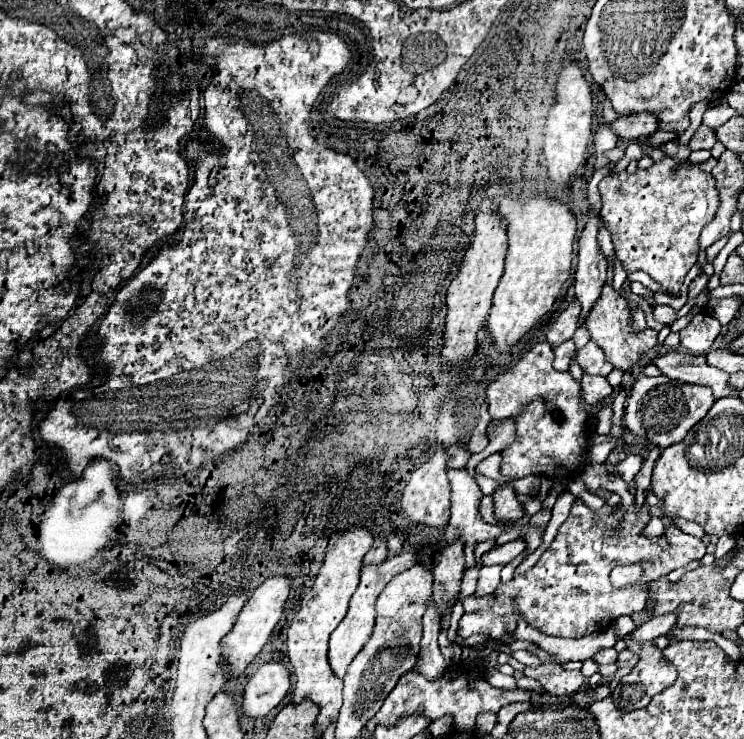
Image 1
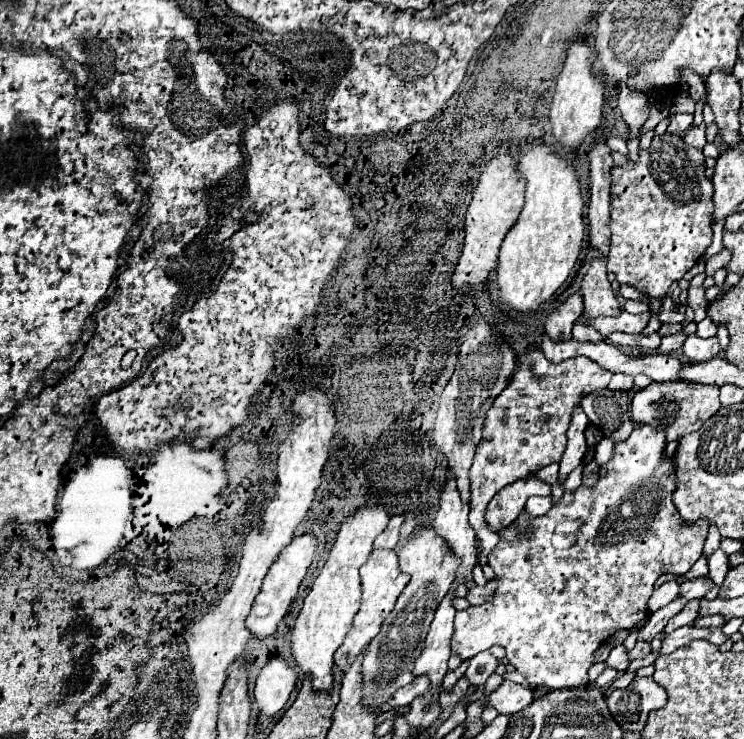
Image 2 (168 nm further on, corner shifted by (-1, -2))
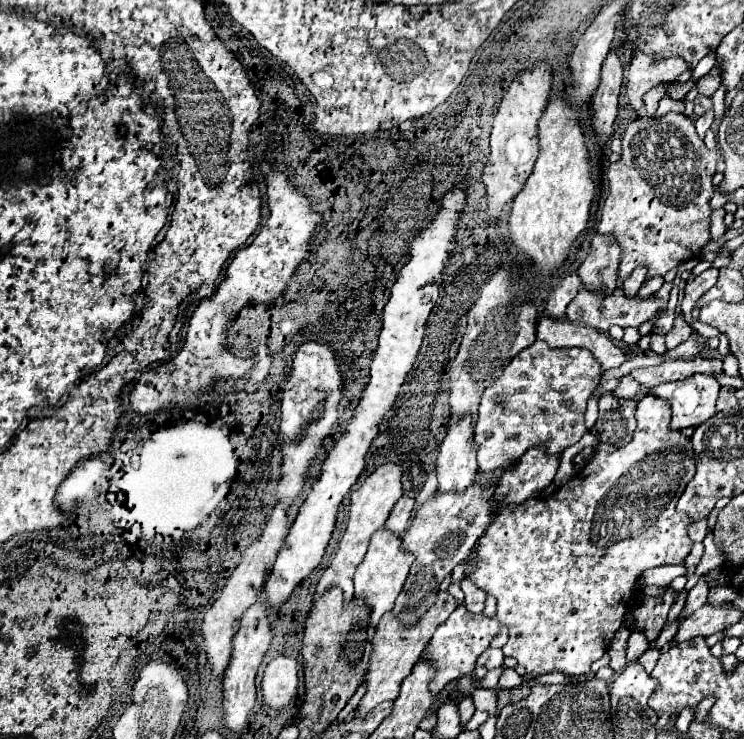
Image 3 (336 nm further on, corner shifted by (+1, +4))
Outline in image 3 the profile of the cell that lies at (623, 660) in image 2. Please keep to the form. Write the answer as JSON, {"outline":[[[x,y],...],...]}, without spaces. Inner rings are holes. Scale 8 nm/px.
{"outline":[[[633,632],[629,636],[629,642],[627,642],[627,660],[635,662],[647,648],[649,648],[649,642],[647,642],[645,634],[643,632]]]}

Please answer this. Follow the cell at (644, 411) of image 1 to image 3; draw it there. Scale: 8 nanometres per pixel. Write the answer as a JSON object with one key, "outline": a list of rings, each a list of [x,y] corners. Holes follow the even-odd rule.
{"outline":[[[693,374],[679,382],[667,382],[651,392],[673,406],[671,428],[681,430],[699,426],[715,414],[715,402],[719,394],[719,382],[707,374]]]}

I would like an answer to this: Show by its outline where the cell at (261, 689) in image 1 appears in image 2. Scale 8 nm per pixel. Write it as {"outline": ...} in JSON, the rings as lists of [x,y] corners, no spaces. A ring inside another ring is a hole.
{"outline":[[[269,660],[255,682],[255,702],[267,716],[275,716],[289,700],[297,682],[297,672],[283,660]]]}

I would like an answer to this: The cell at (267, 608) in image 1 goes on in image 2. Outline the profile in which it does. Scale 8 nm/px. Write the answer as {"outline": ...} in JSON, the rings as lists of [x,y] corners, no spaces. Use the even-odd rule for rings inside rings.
{"outline":[[[307,534],[295,538],[295,540],[279,554],[279,558],[275,560],[275,564],[269,568],[267,576],[263,578],[261,592],[257,594],[257,598],[255,598],[255,602],[253,602],[251,614],[249,614],[249,618],[245,620],[245,624],[247,624],[247,628],[251,630],[253,638],[265,640],[265,638],[269,638],[269,636],[277,630],[277,626],[279,626],[279,622],[283,620],[283,616],[287,614],[287,610],[289,610],[293,598],[297,596],[297,588],[299,588],[299,584],[301,584],[301,580],[303,580],[303,576],[305,576],[305,572],[307,572],[311,560],[313,560],[315,544],[317,544],[315,538],[313,538],[313,536],[307,536]]]}

